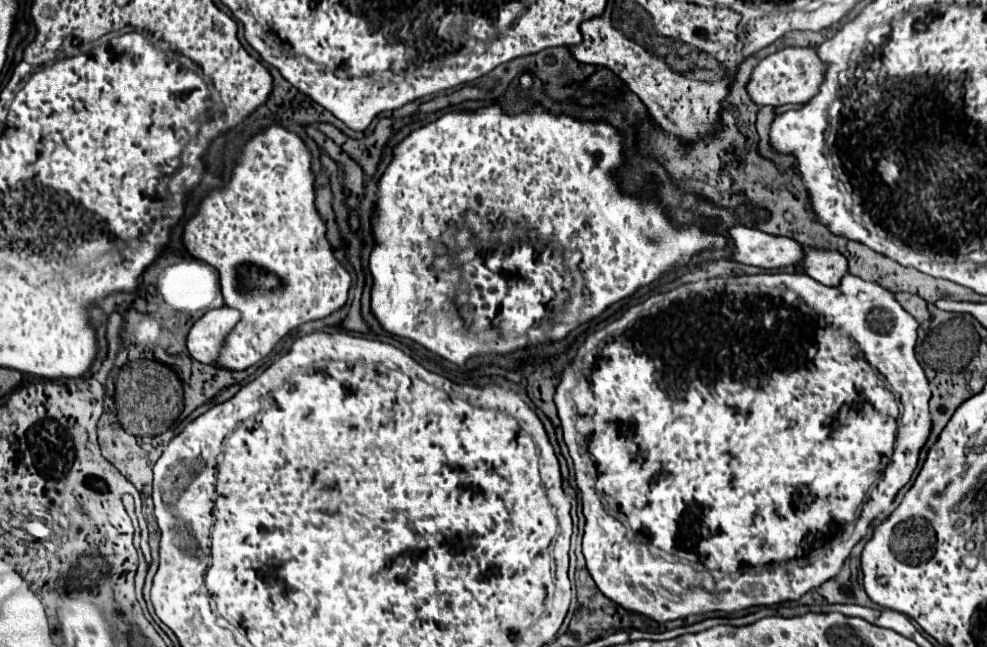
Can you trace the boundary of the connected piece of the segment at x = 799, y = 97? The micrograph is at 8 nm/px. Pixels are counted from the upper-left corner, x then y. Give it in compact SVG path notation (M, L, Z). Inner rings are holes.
M784 47L758 63L748 83L748 93L758 105L778 107L786 103L806 103L818 93L826 77L826 67L814 47Z

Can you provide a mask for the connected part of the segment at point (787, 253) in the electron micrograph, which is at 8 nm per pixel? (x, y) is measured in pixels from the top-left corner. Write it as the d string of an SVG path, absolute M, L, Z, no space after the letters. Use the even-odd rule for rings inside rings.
M736 225L730 229L730 239L736 245L734 261L762 267L762 269L782 269L798 265L804 257L804 245L790 237L778 237L762 233L756 227Z

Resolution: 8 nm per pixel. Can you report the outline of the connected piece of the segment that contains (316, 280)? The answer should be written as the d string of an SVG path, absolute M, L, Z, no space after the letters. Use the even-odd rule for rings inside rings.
M270 125L264 133L256 135L244 145L232 181L222 189L210 191L198 213L184 227L184 245L190 255L206 261L218 271L224 305L242 313L242 321L234 333L226 337L220 367L240 371L258 363L284 335L298 329L302 323L328 317L346 303L350 273L334 259L324 233L326 225L314 209L314 175L310 171L310 153L298 135L288 133L278 125ZM250 269L260 269L268 275L274 275L278 285L274 289L262 289L262 285L244 285L244 281L248 281L248 277L254 273Z

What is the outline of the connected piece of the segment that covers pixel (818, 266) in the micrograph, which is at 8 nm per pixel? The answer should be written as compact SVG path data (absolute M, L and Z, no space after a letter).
M806 247L806 257L802 265L812 279L828 287L838 285L842 277L848 273L848 261L838 251L818 251L818 249Z

